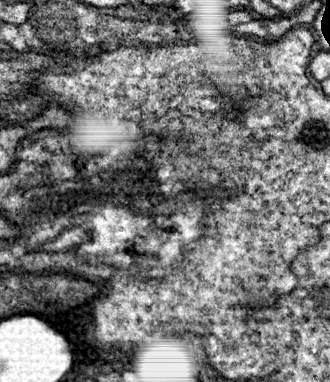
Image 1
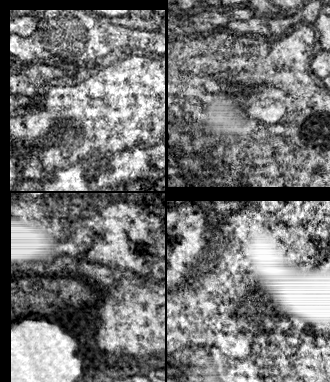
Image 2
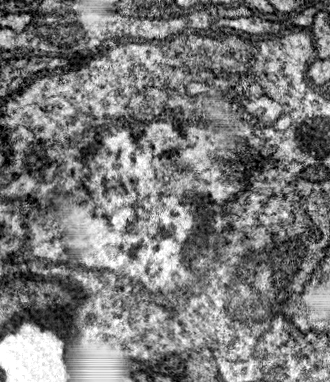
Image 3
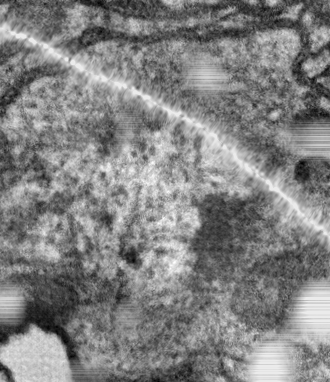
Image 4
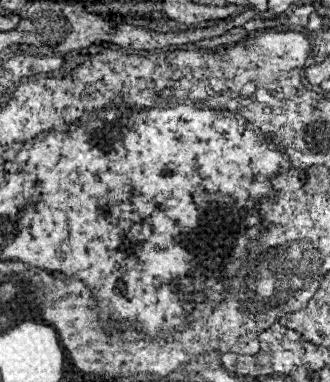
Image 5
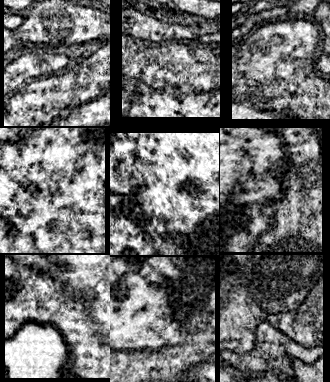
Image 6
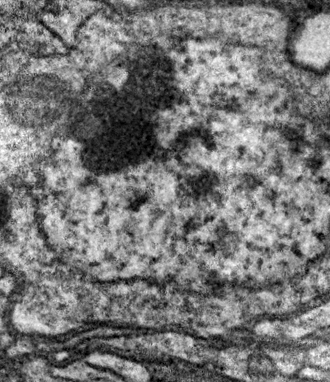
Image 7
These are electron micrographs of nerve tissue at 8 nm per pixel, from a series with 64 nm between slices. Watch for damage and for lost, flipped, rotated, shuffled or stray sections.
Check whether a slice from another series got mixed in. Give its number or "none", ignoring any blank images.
none

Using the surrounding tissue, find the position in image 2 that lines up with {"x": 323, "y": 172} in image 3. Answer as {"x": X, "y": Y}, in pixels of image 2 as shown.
{"x": 325, "y": 170}

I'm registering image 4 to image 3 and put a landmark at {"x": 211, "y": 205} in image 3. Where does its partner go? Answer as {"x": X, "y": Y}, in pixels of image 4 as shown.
{"x": 222, "y": 208}

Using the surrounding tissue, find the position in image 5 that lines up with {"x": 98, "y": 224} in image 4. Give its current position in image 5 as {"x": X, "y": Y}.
{"x": 94, "y": 219}

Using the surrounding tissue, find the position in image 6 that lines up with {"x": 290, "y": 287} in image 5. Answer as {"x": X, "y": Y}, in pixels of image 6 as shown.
{"x": 281, "y": 287}

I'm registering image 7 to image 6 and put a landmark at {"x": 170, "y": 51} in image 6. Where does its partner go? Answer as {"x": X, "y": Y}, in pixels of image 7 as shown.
{"x": 156, "y": 321}

